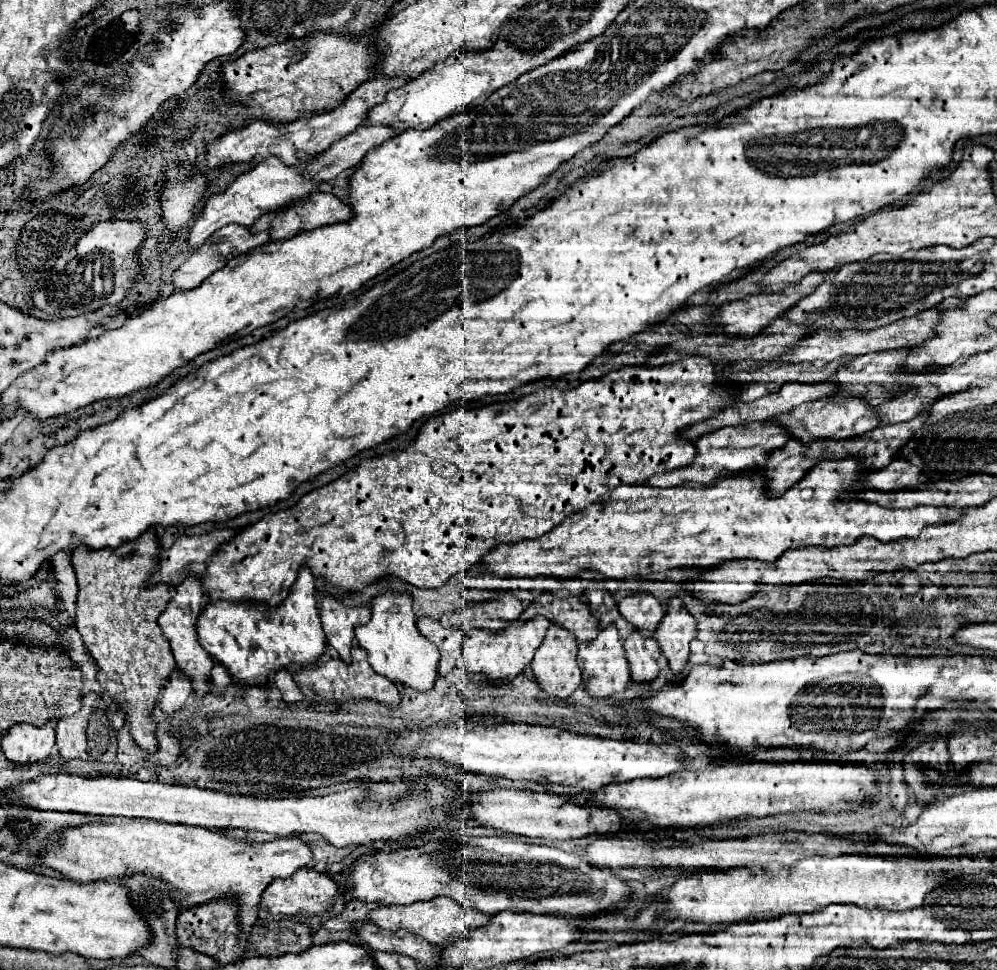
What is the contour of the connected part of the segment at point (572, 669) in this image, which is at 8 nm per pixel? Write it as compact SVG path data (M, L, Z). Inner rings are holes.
M551 624L537 656L531 662L531 672L545 694L555 694L557 690L567 692L567 696L581 686L581 670L577 666L577 640L571 632Z

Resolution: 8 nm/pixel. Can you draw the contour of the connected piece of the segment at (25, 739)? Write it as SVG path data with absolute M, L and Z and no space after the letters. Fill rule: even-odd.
M51 722L37 728L31 724L15 724L9 730L9 736L1 740L1 750L7 760L15 764L37 764L43 762L55 744L55 730Z

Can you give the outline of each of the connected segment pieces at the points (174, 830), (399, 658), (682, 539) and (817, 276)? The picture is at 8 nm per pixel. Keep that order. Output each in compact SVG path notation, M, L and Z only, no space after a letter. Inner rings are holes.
M123 818L119 820L119 824L89 824L89 826L79 826L79 828L67 828L63 830L61 834L53 836L51 838L53 842L53 848L45 854L45 856L39 856L39 862L43 866L49 866L57 872L61 872L65 878L69 880L75 880L75 882L107 882L107 880L121 880L121 878L127 878L127 876L133 876L133 874L145 874L145 876L153 876L153 878L161 878L165 882L169 882L173 886L171 890L171 898L173 902L177 902L181 906L181 910L187 910L187 908L193 908L193 906L201 906L201 904L209 904L213 900L225 900L225 898L233 898L237 900L237 922L239 922L239 928L241 928L241 934L247 938L249 936L249 930L251 926L257 924L257 912L259 912L259 900L261 900L261 894L263 890L267 888L267 884L271 884L271 880L275 878L289 878L295 870L303 868L303 866L311 866L311 850L305 842L301 842L299 838L277 838L273 842L265 842L265 844L247 844L243 840L235 840L235 838L227 838L227 836L221 836L209 828L201 828L201 826L179 826L179 824L165 824L165 822L153 822L153 820L143 820L143 818Z
M385 592L373 600L371 620L365 626L355 628L357 644L367 650L367 660L371 668L389 678L393 684L409 686L417 692L427 692L433 688L437 678L437 646L417 630L417 616L413 612L413 600L409 594L393 594Z
M895 458L887 468L861 474L857 472L857 460L821 460L809 476L805 476L799 484L789 488L781 498L771 498L763 486L765 478L761 472L751 472L745 476L723 478L713 486L699 488L694 482L675 486L675 488L653 488L653 486L619 486L609 490L595 504L571 514L567 520L557 524L557 528L547 534L521 540L515 544L497 544L497 548L489 550L481 564L487 572L501 578L577 578L581 570L601 572L605 578L613 580L629 580L635 576L647 576L653 572L669 570L669 568L713 568L721 562L735 558L753 558L763 562L775 562L785 550L801 548L801 546L849 546L859 536L875 536L881 542L891 542L903 536L917 536L925 526L935 526L943 522L951 522L961 516L961 510L953 508L935 508L935 506L917 506L913 510L887 510L871 502L861 500L839 500L841 496L851 496L859 488L875 488L875 490L895 490L895 488L917 488L927 482L921 476L921 470L915 464L907 464Z
M813 272L813 274L805 276L805 278L801 280L801 290L799 290L799 294L803 292L805 296L809 296L821 282L823 282L823 272Z

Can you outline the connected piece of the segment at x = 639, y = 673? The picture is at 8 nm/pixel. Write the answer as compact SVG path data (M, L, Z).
M633 632L623 642L623 648L633 682L653 682L659 676L657 660L661 656L661 650L655 640L645 640L639 632Z

